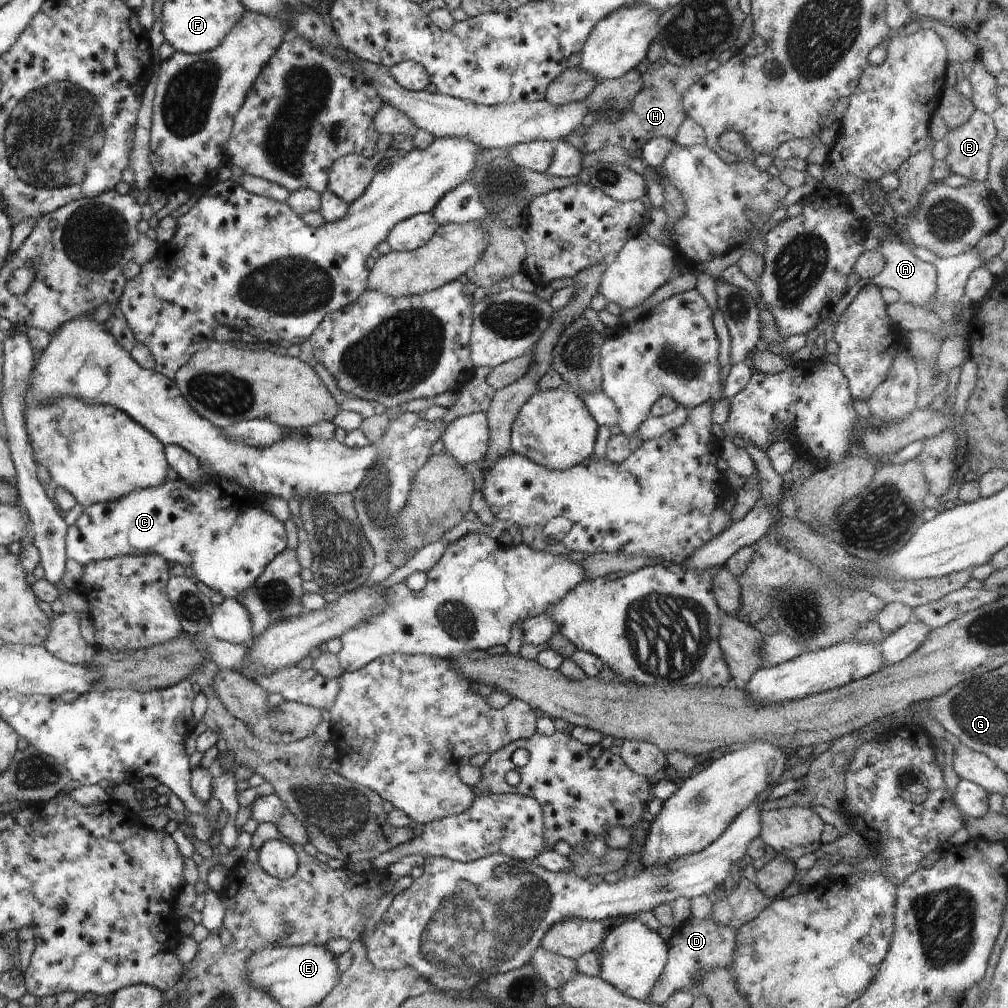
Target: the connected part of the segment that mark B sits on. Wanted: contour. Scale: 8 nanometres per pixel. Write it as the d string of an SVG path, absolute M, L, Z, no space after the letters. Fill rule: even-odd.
M980 109L946 135L949 151L943 158L954 174L984 181L997 128L993 118Z

